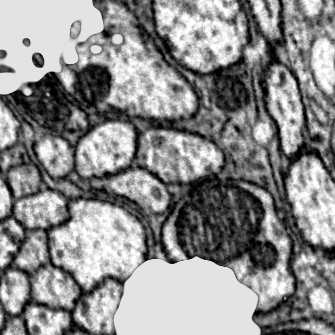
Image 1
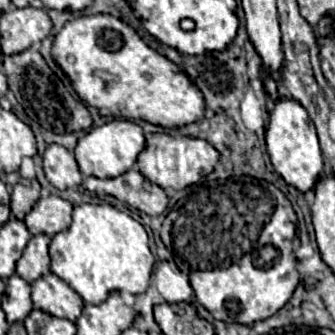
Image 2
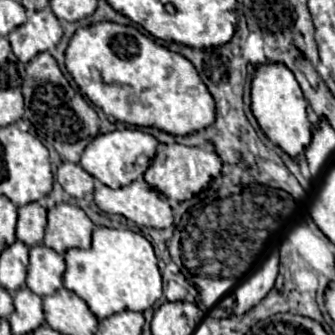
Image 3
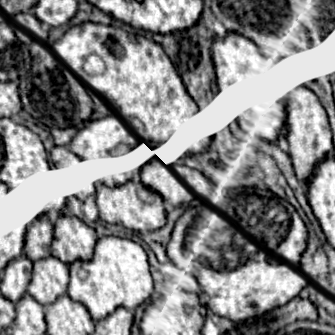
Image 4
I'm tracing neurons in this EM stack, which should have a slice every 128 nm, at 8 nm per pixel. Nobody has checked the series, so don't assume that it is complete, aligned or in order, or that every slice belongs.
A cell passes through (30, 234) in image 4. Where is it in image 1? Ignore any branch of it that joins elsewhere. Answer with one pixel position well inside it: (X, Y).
(25, 180)

